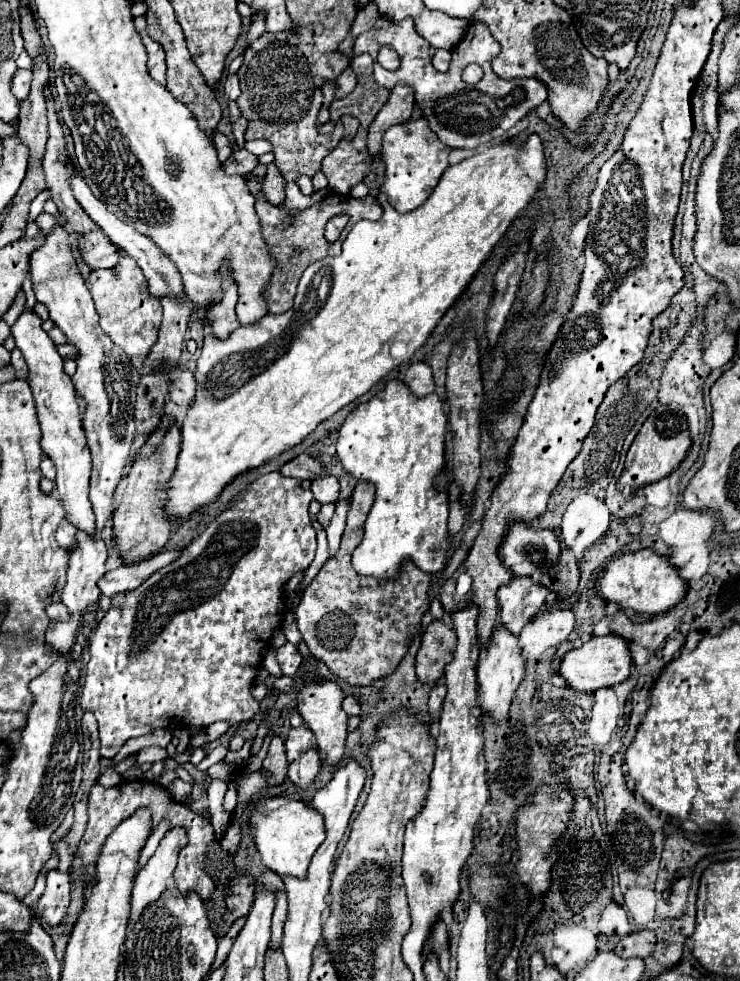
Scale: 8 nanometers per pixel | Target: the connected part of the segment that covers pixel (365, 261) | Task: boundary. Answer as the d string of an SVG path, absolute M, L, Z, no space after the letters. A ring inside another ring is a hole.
M532 134L524 146L516 148L508 142L502 142L498 146L490 146L490 148L480 148L474 156L446 168L446 172L442 174L438 186L434 188L432 196L414 212L410 214L400 214L394 208L390 208L390 204L386 202L386 198L382 196L382 192L378 194L378 200L384 208L384 214L380 220L370 222L370 220L362 220L356 222L354 228L350 230L350 234L346 236L344 244L342 244L342 254L334 256L334 258L322 258L314 264L310 264L298 284L298 294L294 300L294 308L284 312L284 314L268 314L262 318L262 322L254 324L254 326L240 326L236 328L228 338L218 340L212 334L210 328L210 320L204 316L200 316L202 326L204 326L204 346L198 358L198 366L194 372L196 378L196 396L194 402L188 406L184 424L182 424L182 450L178 454L178 464L176 470L172 472L172 476L166 482L166 500L162 504L164 516L168 520L176 520L176 522L186 522L196 510L200 510L202 506L208 506L212 502L218 500L218 496L222 494L222 490L240 474L260 468L262 464L266 464L268 460L280 456L282 452L290 450L292 446L300 444L308 434L312 434L316 430L316 426L324 420L328 420L330 416L334 416L340 408L344 408L346 404L350 404L352 400L356 400L358 396L366 394L378 380L382 380L388 372L392 372L396 366L400 366L402 362L408 362L412 358L412 354L426 342L426 338L430 336L430 332L434 330L434 326L440 322L440 318L446 314L446 310L454 304L454 300L460 296L460 292L466 288L466 284L472 280L474 272L478 270L478 266L484 262L484 258L488 256L488 252L494 248L494 244L504 236L504 232L508 230L510 222L518 216L518 212L522 212L530 198L534 196L534 192L538 190L538 186L542 184L546 176L546 158L544 158L544 146L542 140Z

